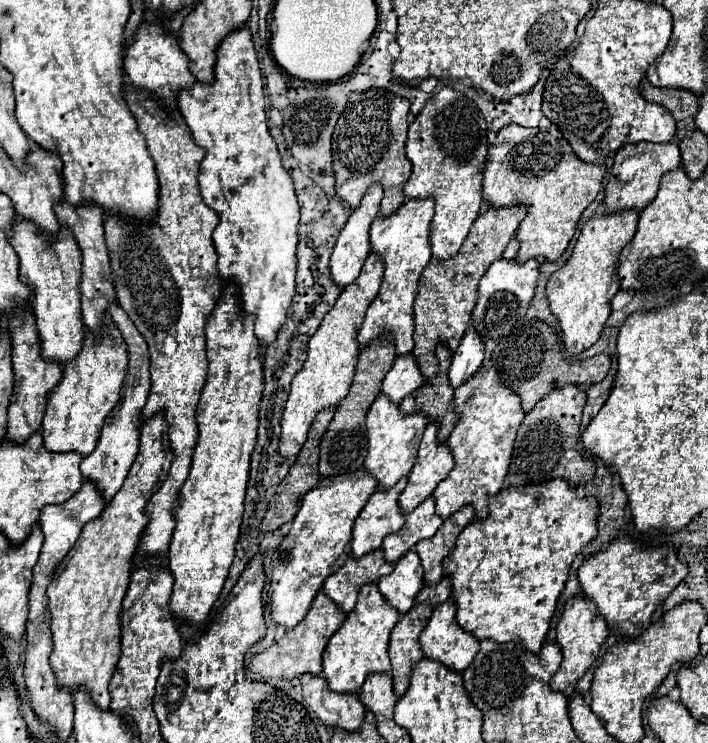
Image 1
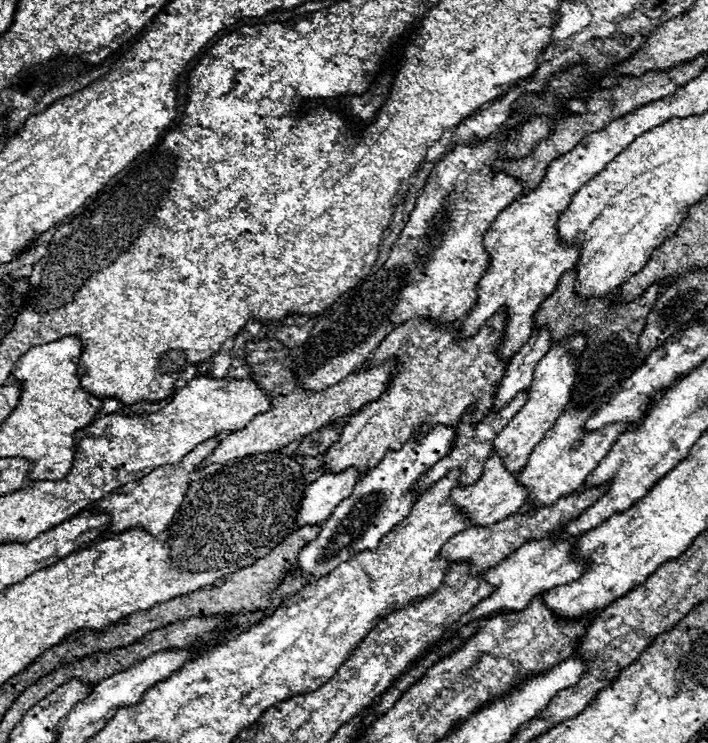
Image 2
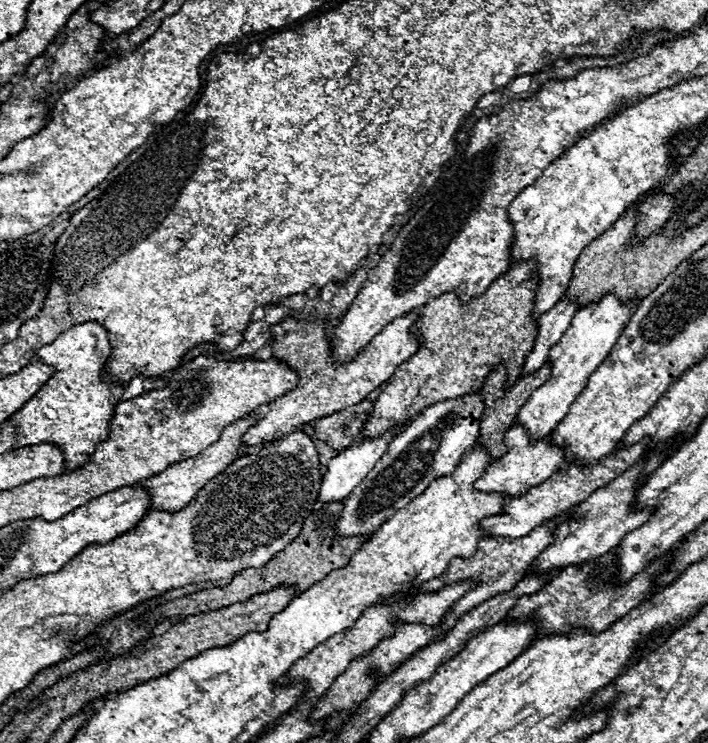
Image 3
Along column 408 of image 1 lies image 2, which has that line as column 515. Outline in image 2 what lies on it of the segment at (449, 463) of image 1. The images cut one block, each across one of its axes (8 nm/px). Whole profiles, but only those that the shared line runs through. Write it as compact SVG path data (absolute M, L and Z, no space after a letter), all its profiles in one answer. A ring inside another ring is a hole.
M496 452L488 458L484 466L484 474L474 484L456 486L452 490L452 500L470 514L470 524L482 524L482 526L490 526L508 514L520 512L520 508L526 504L526 498L528 498L528 490L516 480L516 474L506 470L502 458Z

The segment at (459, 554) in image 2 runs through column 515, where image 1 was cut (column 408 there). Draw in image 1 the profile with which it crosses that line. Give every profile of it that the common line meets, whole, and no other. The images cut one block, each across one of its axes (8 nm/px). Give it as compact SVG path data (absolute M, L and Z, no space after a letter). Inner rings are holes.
M434 496L426 498L418 508L414 508L414 512L406 516L406 524L396 534L384 538L384 560L396 564L416 542L436 534L442 522L444 520L438 518L438 514L434 514Z

